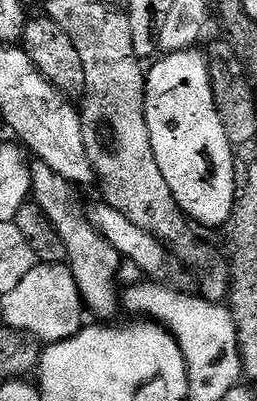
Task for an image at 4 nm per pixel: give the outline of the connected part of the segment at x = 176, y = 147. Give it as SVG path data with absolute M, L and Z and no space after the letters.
M200 49L175 51L172 55L157 58L152 65L152 68L147 68L144 81L144 112L158 169L162 169L162 177L166 177L166 185L170 185L170 193L176 198L181 212L193 224L196 222L204 227L220 227L224 223L225 226L231 220L232 210L236 208L238 175L236 179L233 145L226 137L226 129L222 129L222 121L214 105L214 89L210 85L210 69L205 52Z

